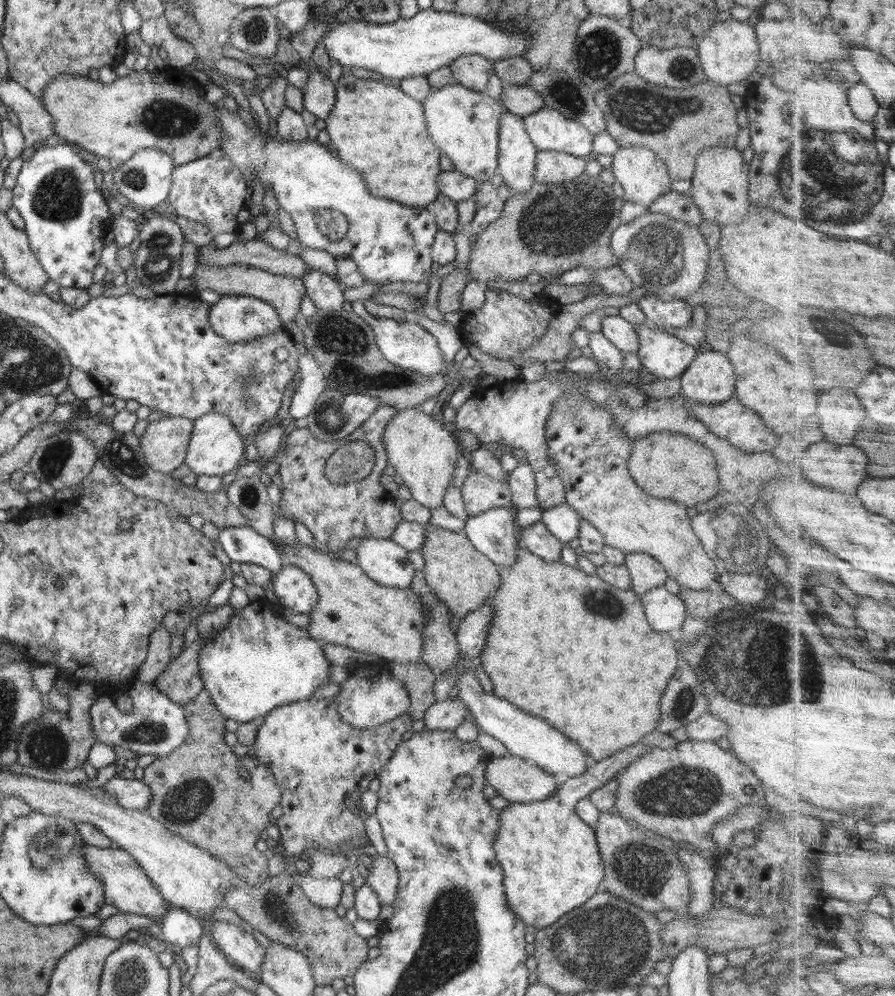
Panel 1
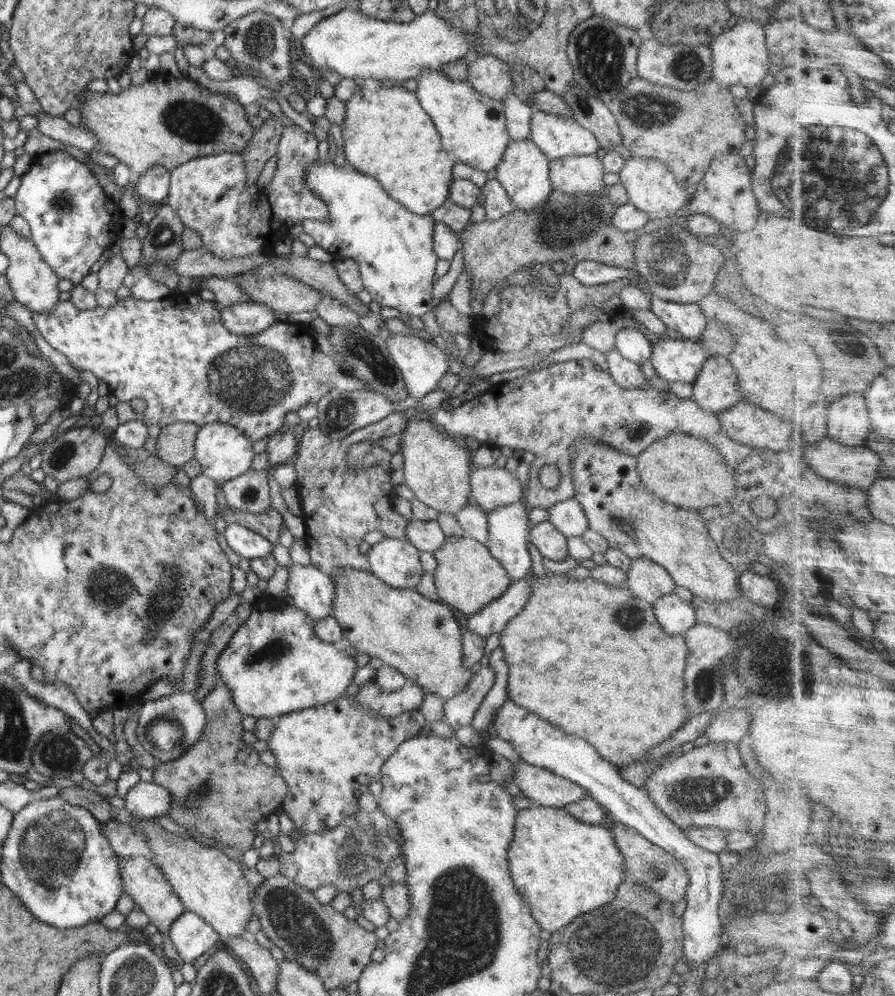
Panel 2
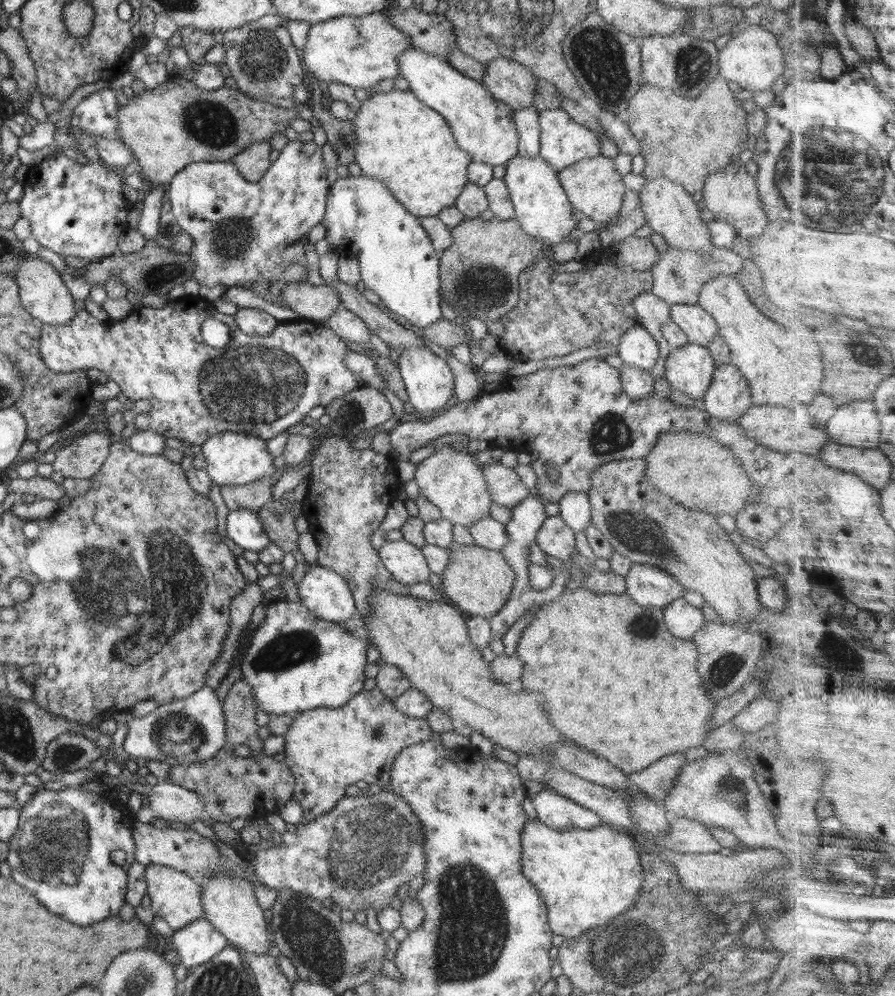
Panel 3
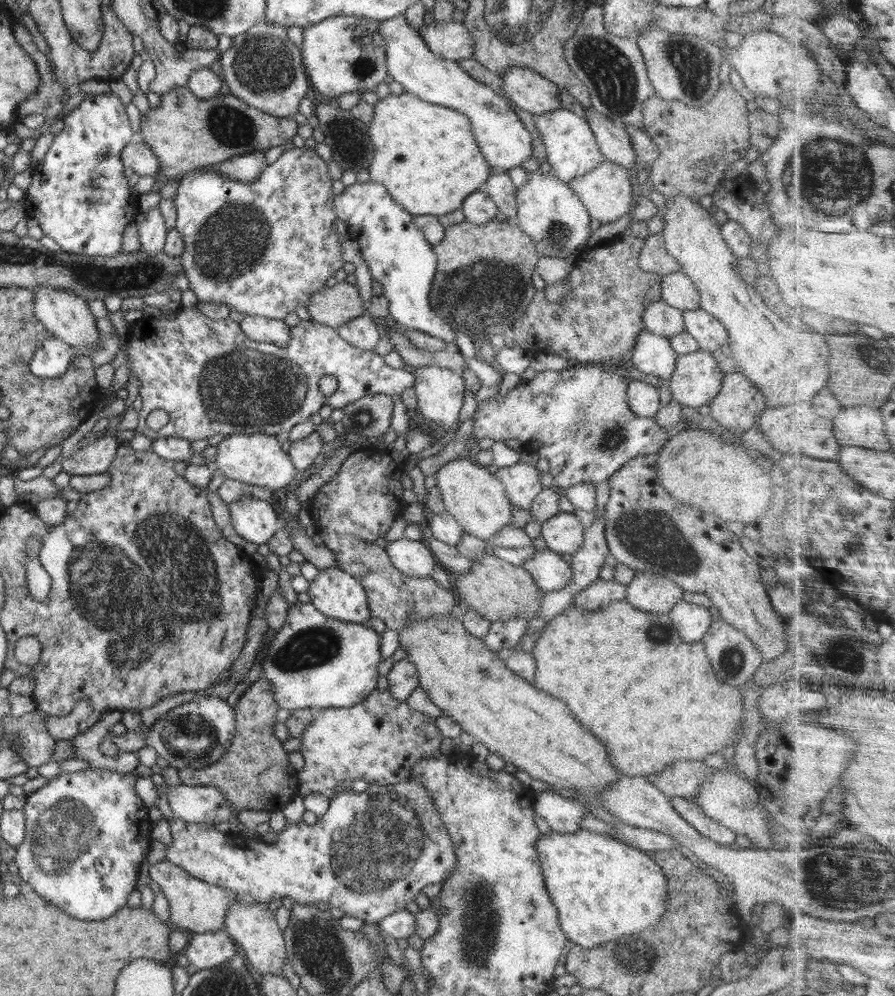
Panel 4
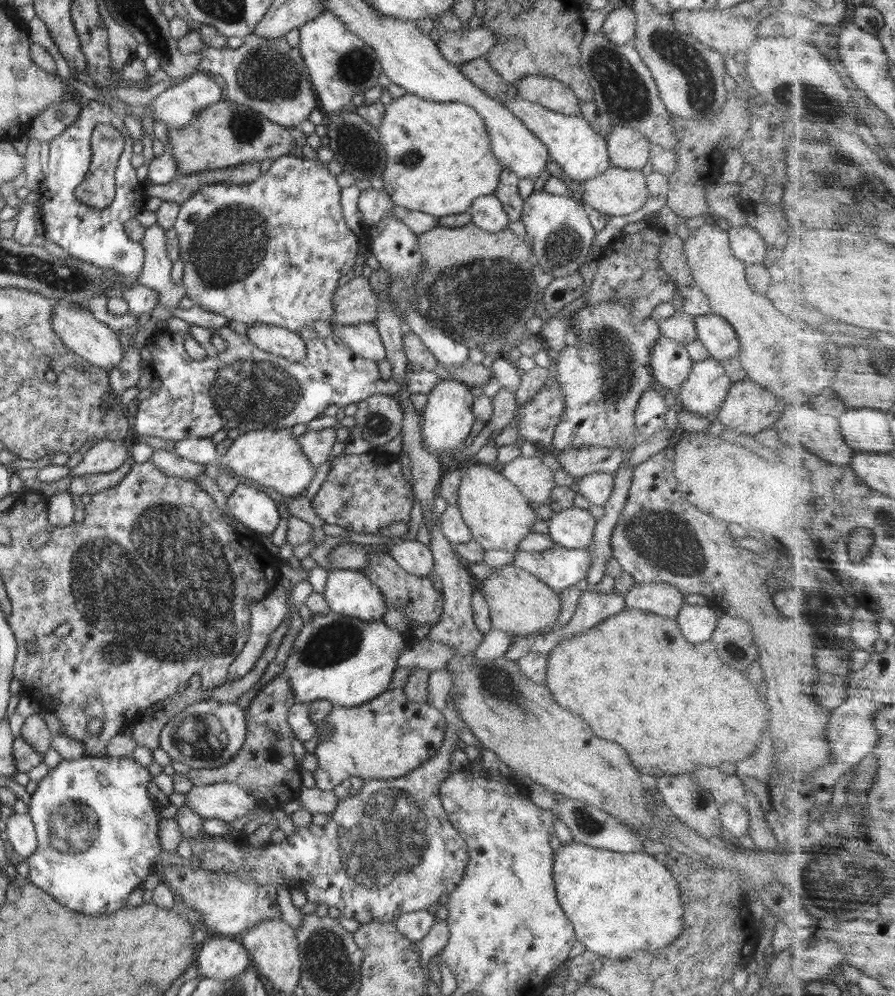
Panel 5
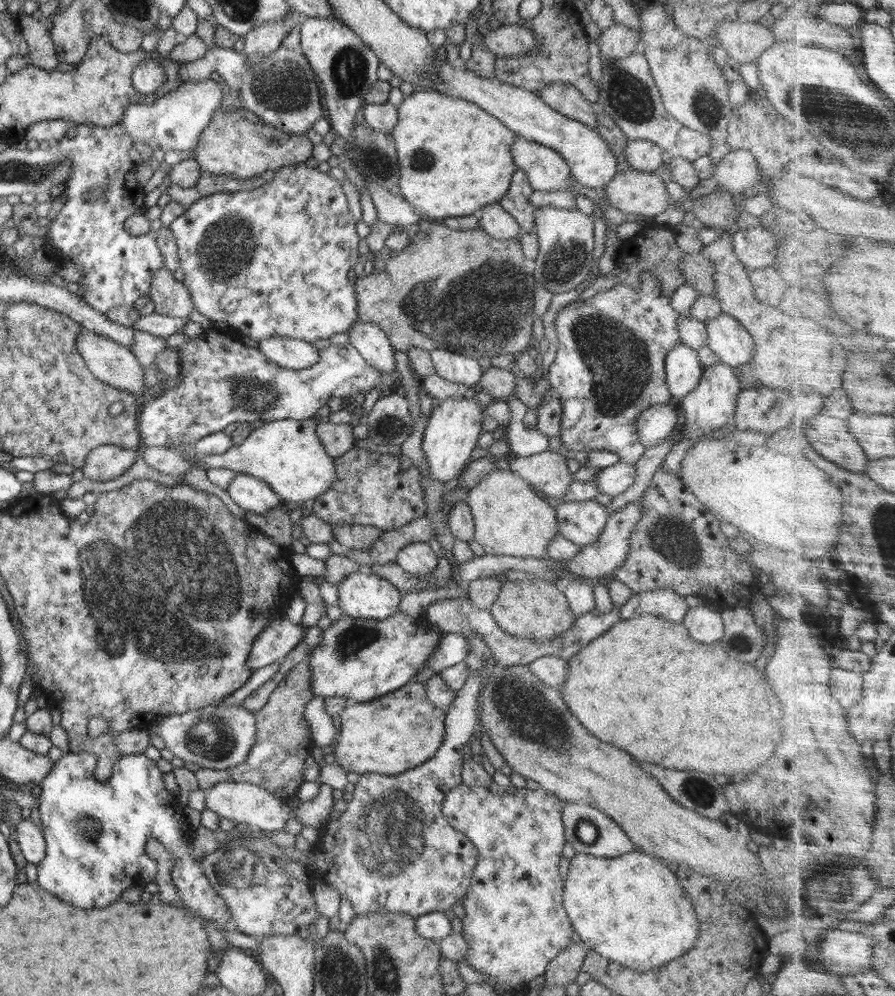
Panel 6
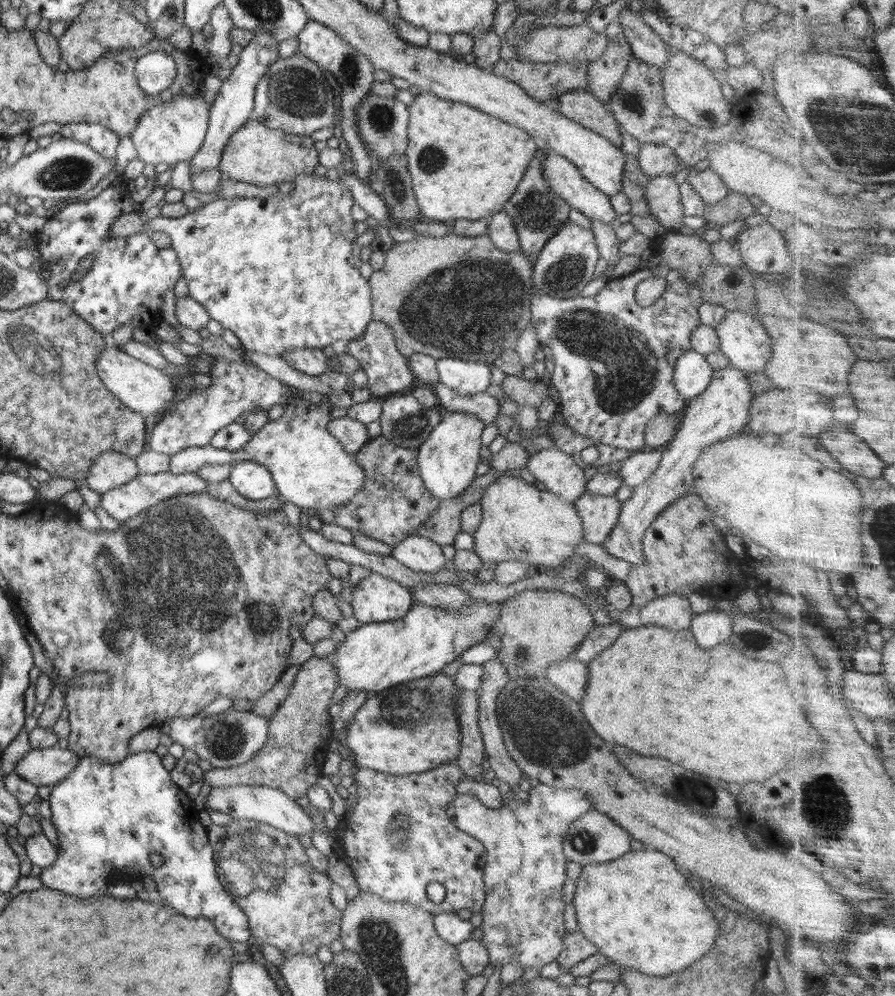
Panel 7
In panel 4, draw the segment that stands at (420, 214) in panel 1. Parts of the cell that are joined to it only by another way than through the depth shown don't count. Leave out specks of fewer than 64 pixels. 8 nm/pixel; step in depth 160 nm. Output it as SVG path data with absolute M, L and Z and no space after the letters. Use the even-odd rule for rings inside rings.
M354 183L333 198L334 213L344 221L350 234L356 234L358 250L368 265L371 279L383 288L388 299L389 314L402 327L419 330L447 342L450 350L457 351L453 328L431 310L429 294L435 277L437 256L433 245L414 226L413 216L400 206L380 183Z

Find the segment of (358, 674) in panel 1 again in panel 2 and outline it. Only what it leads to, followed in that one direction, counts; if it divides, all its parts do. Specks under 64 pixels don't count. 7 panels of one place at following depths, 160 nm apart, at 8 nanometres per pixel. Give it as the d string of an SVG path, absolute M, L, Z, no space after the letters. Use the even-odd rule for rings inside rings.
M377 682L362 684L360 692L355 695L356 703L369 710L372 714L379 714L386 718L398 716L403 712L418 710L424 702L422 688L409 682L394 692L382 692Z

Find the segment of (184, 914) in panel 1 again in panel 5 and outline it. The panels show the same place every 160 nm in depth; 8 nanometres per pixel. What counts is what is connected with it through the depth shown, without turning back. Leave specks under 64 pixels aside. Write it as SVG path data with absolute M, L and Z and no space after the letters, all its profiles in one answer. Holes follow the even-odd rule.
M233 937L208 938L198 948L195 960L203 976L222 980L240 976L252 963L243 944Z

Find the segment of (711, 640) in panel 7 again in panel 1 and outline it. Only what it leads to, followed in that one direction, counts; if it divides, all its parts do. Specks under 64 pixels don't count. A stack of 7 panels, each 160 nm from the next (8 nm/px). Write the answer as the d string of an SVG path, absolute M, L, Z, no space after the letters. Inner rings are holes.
M663 586L642 594L640 601L646 621L655 632L676 634L688 616L684 602Z

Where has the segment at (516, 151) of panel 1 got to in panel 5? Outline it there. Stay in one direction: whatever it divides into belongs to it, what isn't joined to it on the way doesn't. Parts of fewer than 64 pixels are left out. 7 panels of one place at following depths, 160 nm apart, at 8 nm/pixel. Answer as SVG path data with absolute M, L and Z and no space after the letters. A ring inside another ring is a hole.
M534 191L523 200L521 222L526 227L535 264L539 264L553 278L578 272L578 268L591 259L592 239L596 233L589 222L588 212L576 198L548 191Z

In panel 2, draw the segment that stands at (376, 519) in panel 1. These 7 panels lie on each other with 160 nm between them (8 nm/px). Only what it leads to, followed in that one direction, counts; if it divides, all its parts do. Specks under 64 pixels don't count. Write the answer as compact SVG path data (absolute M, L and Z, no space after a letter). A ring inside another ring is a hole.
M402 411L392 412L386 418L355 430L341 439L330 438L320 429L308 429L298 438L297 451L291 461L296 469L296 489L301 502L302 518L305 522L305 541L309 546L309 556L313 568L331 576L336 575L336 572L342 568L370 572L370 564L366 555L361 554L358 549L358 545L367 532L380 530L385 534L385 537L406 541L406 529L410 519L398 514L393 509L392 483L390 482L390 475L385 471L387 468L382 466L351 468L351 466L347 466L345 458L351 444L362 441L375 442L379 438L388 438L389 436L395 438L406 428L407 421L408 418Z

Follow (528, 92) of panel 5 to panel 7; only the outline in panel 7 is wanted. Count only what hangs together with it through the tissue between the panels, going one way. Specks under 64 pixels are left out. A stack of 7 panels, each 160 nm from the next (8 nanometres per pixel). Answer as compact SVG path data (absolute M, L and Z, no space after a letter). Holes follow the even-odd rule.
M576 89L562 94L558 112L583 128L597 132L599 136L610 140L618 148L622 146L624 139L618 131L620 123L588 90Z

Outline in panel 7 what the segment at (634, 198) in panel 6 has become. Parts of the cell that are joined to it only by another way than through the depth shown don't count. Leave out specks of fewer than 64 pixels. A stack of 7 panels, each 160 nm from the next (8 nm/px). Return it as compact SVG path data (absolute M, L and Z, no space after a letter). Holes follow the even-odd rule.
M673 176L649 177L645 199L652 215L667 231L678 232L682 228L684 207L680 202L679 184Z

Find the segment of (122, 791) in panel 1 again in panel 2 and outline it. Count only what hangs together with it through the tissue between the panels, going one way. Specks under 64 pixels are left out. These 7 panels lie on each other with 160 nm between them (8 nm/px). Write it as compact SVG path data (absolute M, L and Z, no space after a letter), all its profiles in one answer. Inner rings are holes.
M139 781L125 796L125 809L146 819L164 816L171 807L167 788L154 782Z

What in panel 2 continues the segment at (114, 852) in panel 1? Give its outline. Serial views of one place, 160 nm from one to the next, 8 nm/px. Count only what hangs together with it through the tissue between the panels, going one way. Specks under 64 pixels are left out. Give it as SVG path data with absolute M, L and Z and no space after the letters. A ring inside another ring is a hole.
M143 856L119 857L119 871L123 892L132 897L135 906L142 909L150 924L154 924L160 933L169 932L174 920L186 910L157 863Z

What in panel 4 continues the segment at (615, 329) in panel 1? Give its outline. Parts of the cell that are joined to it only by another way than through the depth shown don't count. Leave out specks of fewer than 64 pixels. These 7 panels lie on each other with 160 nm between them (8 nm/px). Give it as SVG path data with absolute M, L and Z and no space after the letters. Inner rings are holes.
M644 329L636 337L627 362L640 372L670 381L678 356L679 354L672 349L668 337L658 336Z

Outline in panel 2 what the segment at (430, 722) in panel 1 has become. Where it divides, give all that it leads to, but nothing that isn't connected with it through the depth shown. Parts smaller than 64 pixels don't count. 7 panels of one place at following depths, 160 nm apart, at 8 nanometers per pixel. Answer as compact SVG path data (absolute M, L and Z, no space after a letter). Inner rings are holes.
M482 667L474 675L464 692L458 696L445 700L443 706L443 721L450 728L457 731L459 728L471 726L476 710L480 708L483 700L494 685L494 669Z

